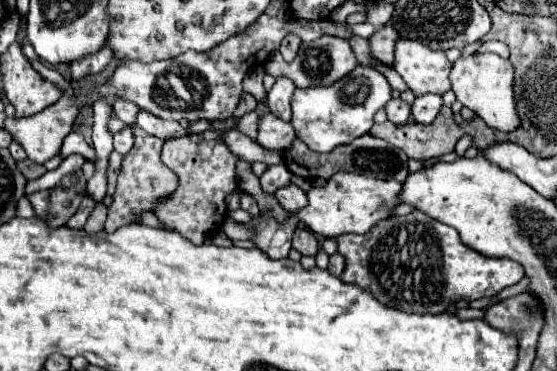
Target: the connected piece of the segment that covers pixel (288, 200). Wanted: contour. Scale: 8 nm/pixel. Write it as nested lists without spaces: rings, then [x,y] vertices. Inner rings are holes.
[[[288,185],[288,187],[278,189],[276,191],[276,199],[284,207],[284,211],[290,213],[290,215],[300,211],[300,209],[304,209],[308,205],[306,193],[300,187],[296,187],[296,185]]]

